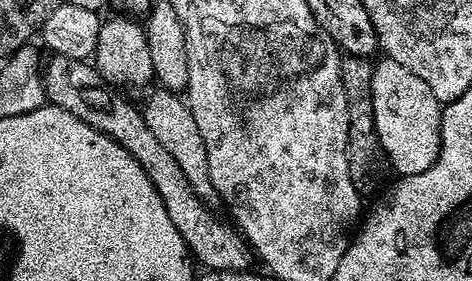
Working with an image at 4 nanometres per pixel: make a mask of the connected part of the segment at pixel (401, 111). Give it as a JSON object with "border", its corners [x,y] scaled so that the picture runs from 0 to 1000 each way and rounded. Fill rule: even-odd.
{"border":[[[809,206],[792,228],[788,263],[788,391],[805,520],[826,566],[828,601],[843,619],[896,612],[928,573],[936,530],[936,391],[907,292],[847,235],[847,221]]]}

